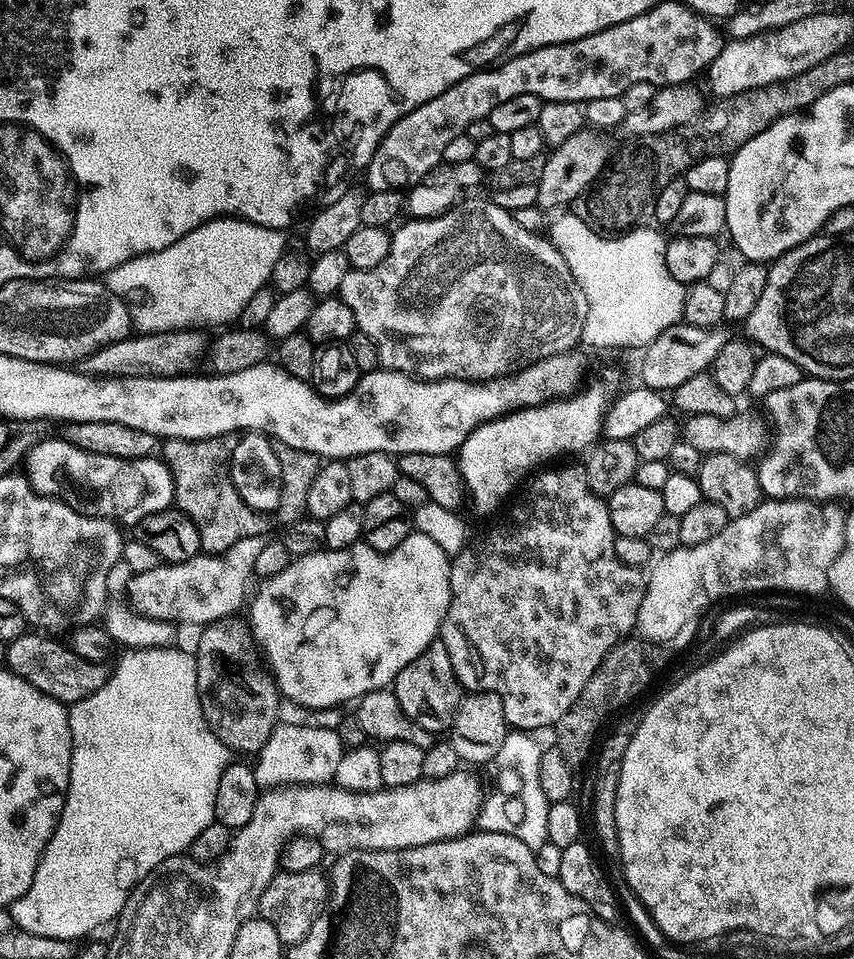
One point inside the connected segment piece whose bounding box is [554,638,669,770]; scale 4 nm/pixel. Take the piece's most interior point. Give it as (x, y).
(628, 667)

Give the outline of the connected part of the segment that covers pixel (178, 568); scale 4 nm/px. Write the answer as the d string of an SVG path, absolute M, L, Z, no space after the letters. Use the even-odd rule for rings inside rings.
M267 533L242 538L221 554L204 552L186 562L166 562L154 570L133 573L129 577L128 602L135 612L150 619L171 624L194 624L197 628L235 615L247 601L248 582L255 575L254 565L269 539Z

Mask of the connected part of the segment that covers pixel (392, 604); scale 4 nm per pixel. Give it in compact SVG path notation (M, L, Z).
M413 534L407 536L392 552L374 552L371 551L367 544L361 542L353 544L350 550L343 552L333 552L323 550L314 553L308 553L305 556L297 556L291 564L282 570L282 574L273 576L263 581L264 589L251 597L252 616L250 615L250 627L252 635L255 636L257 645L262 649L267 663L270 665L270 671L276 678L276 686L280 689L281 697L285 701L293 700L296 704L301 704L304 708L332 708L335 704L344 704L347 700L351 702L359 701L361 696L367 692L373 692L379 688L388 688L395 681L396 676L426 646L430 646L432 640L437 639L440 634L440 627L446 618L446 610L450 606L452 591L450 590L450 570L452 569L452 560L444 552L438 550L430 542L430 538Z

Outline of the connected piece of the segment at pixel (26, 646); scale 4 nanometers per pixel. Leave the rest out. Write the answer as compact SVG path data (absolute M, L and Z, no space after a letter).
M28 630L13 640L7 641L8 661L6 667L18 678L30 682L39 692L45 692L55 700L71 706L82 698L94 694L106 681L110 672L99 660L87 660L68 647L67 643L51 640L51 635L41 634L36 630Z

